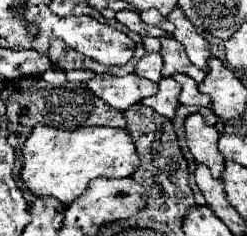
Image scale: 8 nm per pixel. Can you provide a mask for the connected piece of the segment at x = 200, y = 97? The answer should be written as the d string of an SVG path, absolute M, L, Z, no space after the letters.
M174 75L174 79L180 83L182 93L180 93L180 103L182 105L202 105L202 107L210 107L210 99L208 95L198 91L198 83L194 79L190 79L188 75Z

